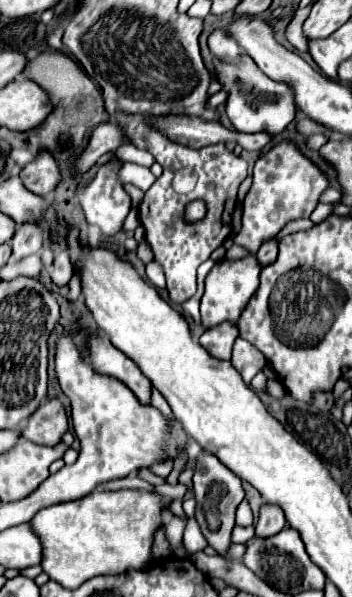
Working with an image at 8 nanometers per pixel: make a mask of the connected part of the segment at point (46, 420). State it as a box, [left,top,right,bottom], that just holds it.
[20,398,68,446]

